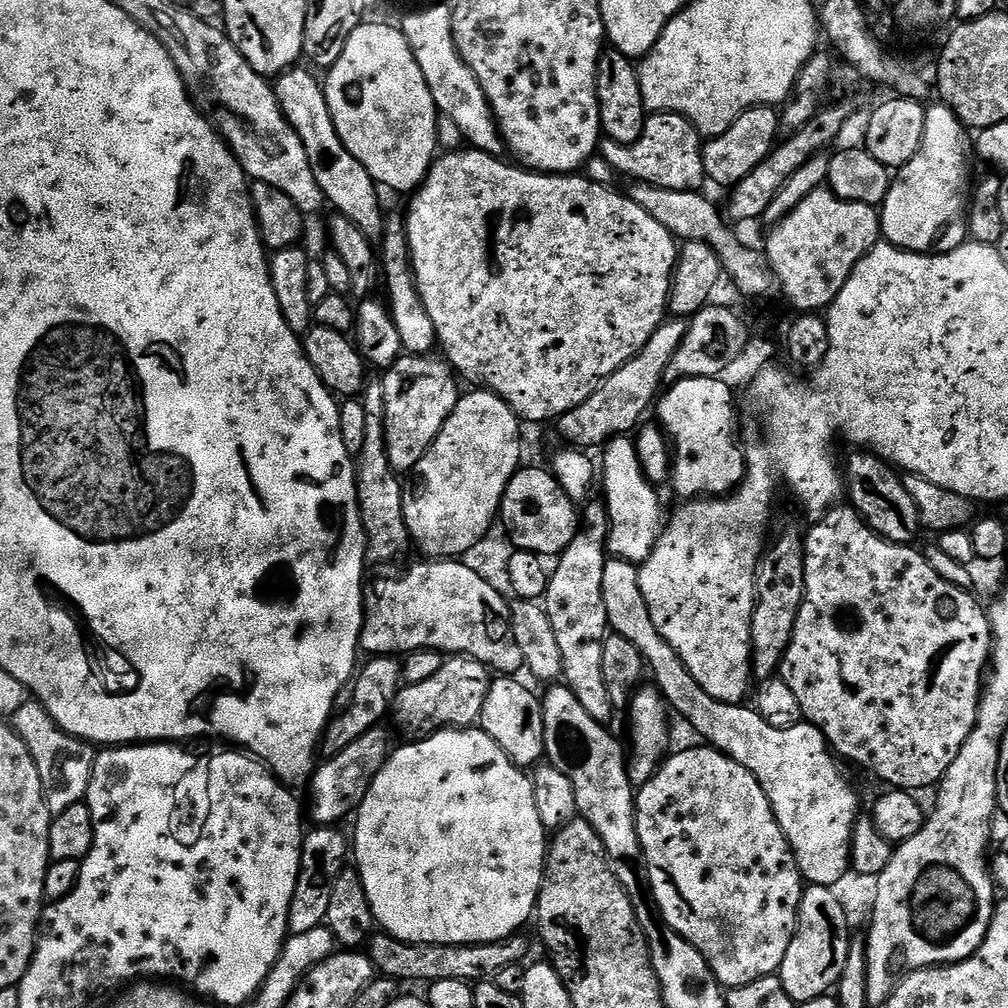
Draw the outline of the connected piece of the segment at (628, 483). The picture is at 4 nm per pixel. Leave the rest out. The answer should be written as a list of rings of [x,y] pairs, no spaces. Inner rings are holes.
[[[617,436],[615,440],[608,441],[603,452],[604,493],[602,496],[608,506],[606,548],[613,557],[628,560],[639,566],[646,558],[650,558],[661,532],[666,527],[666,516],[665,513],[660,513],[660,500],[656,497],[657,489],[644,474],[644,467],[640,465],[635,443],[628,436]]]

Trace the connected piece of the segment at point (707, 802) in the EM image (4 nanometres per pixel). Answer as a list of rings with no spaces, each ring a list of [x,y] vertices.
[[[700,746],[704,748],[688,748],[685,752],[673,751],[671,755],[659,765],[656,773],[650,778],[648,782],[638,788],[636,792],[636,829],[638,830],[638,838],[640,839],[640,851],[648,867],[650,874],[650,886],[654,890],[654,898],[660,907],[660,915],[664,917],[664,921],[671,926],[675,932],[682,938],[686,938],[693,946],[708,959],[708,966],[712,970],[713,977],[717,984],[723,986],[725,989],[737,988],[738,986],[746,986],[750,982],[754,982],[758,978],[766,978],[767,976],[775,976],[779,973],[782,966],[782,958],[786,958],[786,950],[790,950],[790,942],[796,933],[796,919],[800,917],[800,899],[804,896],[804,889],[806,881],[800,874],[800,868],[796,865],[796,856],[792,852],[792,847],[788,845],[788,840],[784,837],[784,832],[778,826],[774,810],[770,806],[770,802],[766,798],[766,794],[762,790],[760,783],[754,778],[754,774],[750,774],[750,770],[746,770],[746,766],[742,766],[738,762],[734,762],[724,752],[718,751],[711,746]]]

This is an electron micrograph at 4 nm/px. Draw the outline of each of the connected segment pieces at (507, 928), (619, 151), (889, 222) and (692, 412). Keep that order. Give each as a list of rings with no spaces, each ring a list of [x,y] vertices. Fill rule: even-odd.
[[[473,726],[470,728],[446,728],[443,732],[433,732],[430,736],[417,739],[415,742],[408,742],[405,748],[400,748],[389,755],[388,760],[382,766],[382,770],[372,780],[370,790],[366,794],[366,798],[360,804],[359,808],[354,813],[354,821],[356,820],[356,840],[354,836],[354,867],[360,874],[360,881],[366,890],[366,898],[372,907],[372,914],[377,925],[380,924],[385,933],[393,936],[396,940],[401,940],[407,944],[497,944],[500,940],[509,940],[511,936],[517,935],[521,931],[520,928],[527,920],[531,921],[536,914],[536,904],[540,900],[540,887],[544,884],[544,870],[548,859],[548,846],[550,843],[549,833],[542,826],[542,818],[538,818],[538,802],[534,798],[534,786],[532,785],[531,775],[523,767],[515,763],[500,748],[498,742],[481,730],[479,727]]]
[[[653,112],[645,119],[642,138],[633,144],[619,144],[607,138],[601,139],[598,149],[599,155],[610,166],[615,173],[629,176],[627,179],[632,182],[643,182],[653,184],[666,190],[686,190],[694,192],[703,189],[706,184],[704,175],[704,144],[702,137],[691,122],[684,116],[679,116],[676,112]]]
[[[936,102],[926,111],[926,126],[922,134],[922,146],[918,154],[903,168],[892,181],[892,189],[884,200],[880,212],[880,231],[883,239],[905,252],[931,253],[933,249],[941,253],[952,252],[969,239],[968,209],[970,207],[970,184],[968,188],[968,151],[974,148],[974,140],[954,110],[943,102]]]
[[[715,376],[679,380],[659,397],[658,424],[674,449],[670,485],[680,498],[723,498],[744,481],[746,452],[736,437],[736,400],[726,381]]]

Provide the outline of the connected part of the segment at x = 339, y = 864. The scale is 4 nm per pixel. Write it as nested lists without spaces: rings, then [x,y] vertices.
[[[316,826],[305,835],[304,845],[302,846],[302,858],[300,859],[300,873],[298,882],[294,886],[294,898],[292,899],[292,909],[288,915],[288,930],[293,936],[306,934],[309,930],[321,927],[327,921],[328,911],[330,910],[330,897],[334,895],[334,882],[345,870],[346,861],[350,856],[350,840],[340,833],[341,829],[336,826]]]

